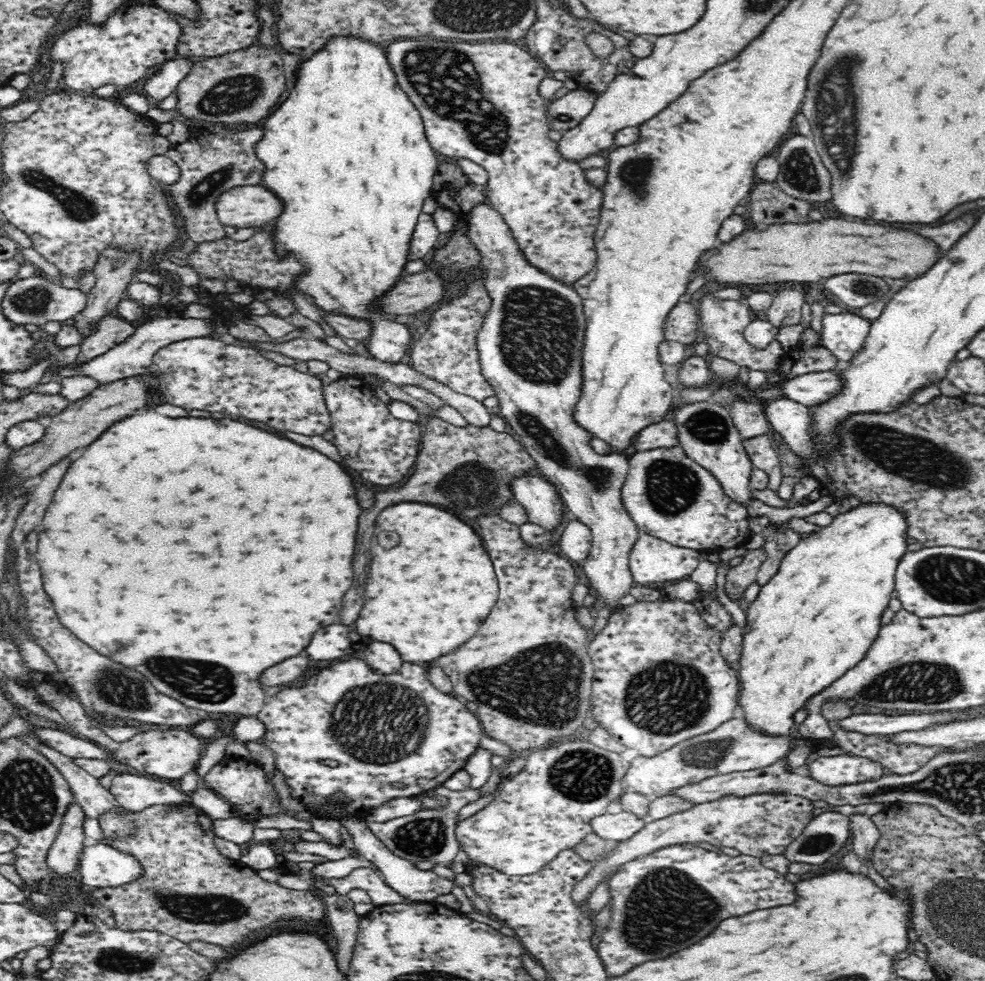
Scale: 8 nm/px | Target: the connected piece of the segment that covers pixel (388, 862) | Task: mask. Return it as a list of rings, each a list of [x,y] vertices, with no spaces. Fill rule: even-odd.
[[[352,816],[352,818],[340,820],[340,822],[343,827],[352,831],[354,849],[357,854],[362,854],[374,866],[373,868],[376,868],[386,886],[392,887],[402,898],[409,900],[409,902],[435,902],[434,900],[438,896],[450,894],[454,886],[460,886],[461,888],[471,886],[471,875],[468,872],[456,874],[454,880],[446,880],[432,869],[419,870],[413,862],[394,854],[379,838],[376,838],[368,827],[366,820],[357,820],[356,816]]]

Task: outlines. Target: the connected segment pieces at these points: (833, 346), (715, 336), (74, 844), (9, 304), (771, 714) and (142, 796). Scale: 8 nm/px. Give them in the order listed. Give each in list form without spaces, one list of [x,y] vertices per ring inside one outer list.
[[[846,311],[824,314],[821,344],[826,347],[840,366],[846,365],[862,348],[871,329],[871,322]]]
[[[706,294],[701,298],[699,304],[699,324],[704,332],[704,342],[709,346],[710,357],[717,356],[724,360],[729,360],[740,368],[756,370],[756,372],[768,372],[768,370],[777,370],[782,362],[785,351],[780,342],[774,338],[768,348],[758,350],[750,345],[744,336],[744,330],[748,323],[752,322],[750,318],[750,308],[734,299],[721,300],[711,294]]]
[[[72,804],[64,814],[62,828],[47,852],[47,868],[55,872],[58,878],[65,879],[77,874],[81,848],[88,842],[82,826],[85,816],[79,804]]]
[[[43,273],[15,280],[6,291],[2,299],[1,307],[4,317],[12,324],[43,327],[46,322],[64,322],[75,317],[86,308],[87,294],[76,288],[66,288],[58,281],[52,281],[51,277]]]
[[[860,504],[844,513],[836,515],[833,524],[806,536],[793,550],[790,550],[786,557],[780,561],[778,570],[773,578],[770,578],[755,600],[752,600],[746,610],[746,624],[744,624],[744,633],[742,639],[742,654],[737,662],[737,671],[739,678],[739,697],[737,704],[740,704],[742,718],[745,726],[751,732],[770,736],[772,738],[787,738],[792,734],[792,728],[796,726],[794,714],[814,697],[819,696],[838,680],[846,672],[852,670],[862,659],[866,657],[870,645],[878,636],[880,628],[880,618],[886,608],[889,606],[891,594],[895,592],[895,572],[897,571],[898,559],[904,556],[906,552],[906,521],[895,510],[883,506],[883,504]]]
[[[130,773],[113,774],[109,792],[120,807],[142,810],[154,803],[190,802],[191,794],[181,792],[171,783],[164,783]]]

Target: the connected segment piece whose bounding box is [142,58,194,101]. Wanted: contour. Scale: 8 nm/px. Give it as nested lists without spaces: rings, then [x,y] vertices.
[[[175,59],[163,62],[154,74],[144,78],[142,92],[144,96],[156,98],[157,101],[164,100],[175,92],[177,84],[180,83],[190,72],[194,59]]]

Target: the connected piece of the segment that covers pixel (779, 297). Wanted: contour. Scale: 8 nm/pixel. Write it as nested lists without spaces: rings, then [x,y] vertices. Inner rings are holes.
[[[780,287],[772,306],[766,310],[767,312],[762,312],[760,318],[779,329],[801,324],[802,304],[804,295],[800,289]]]

